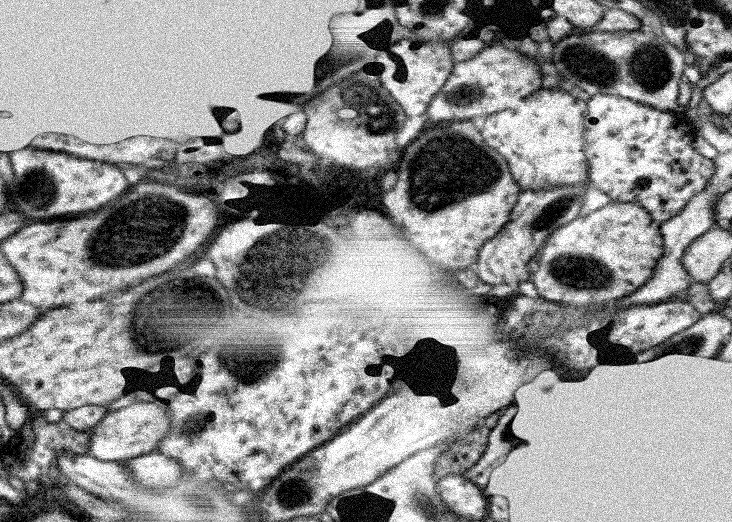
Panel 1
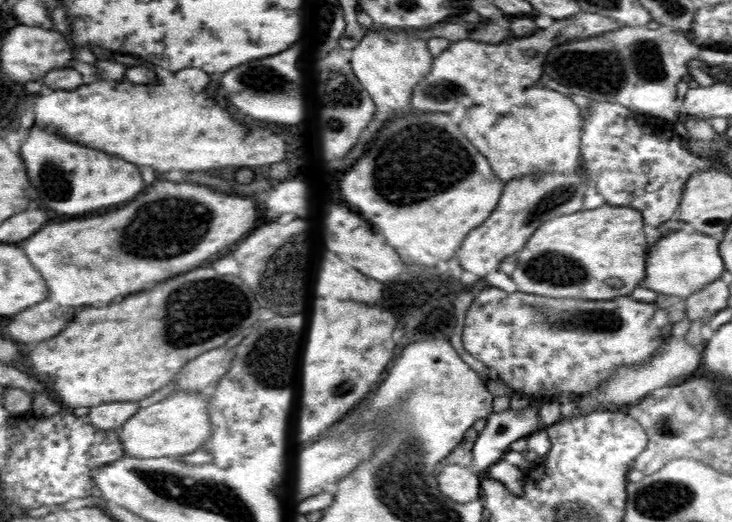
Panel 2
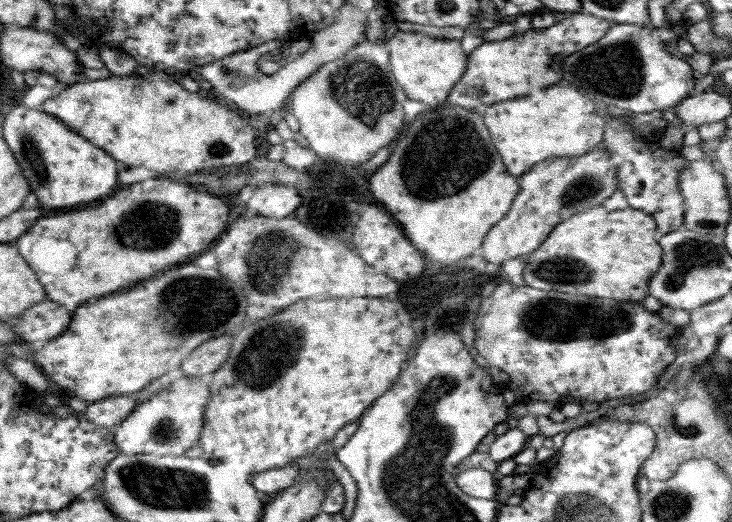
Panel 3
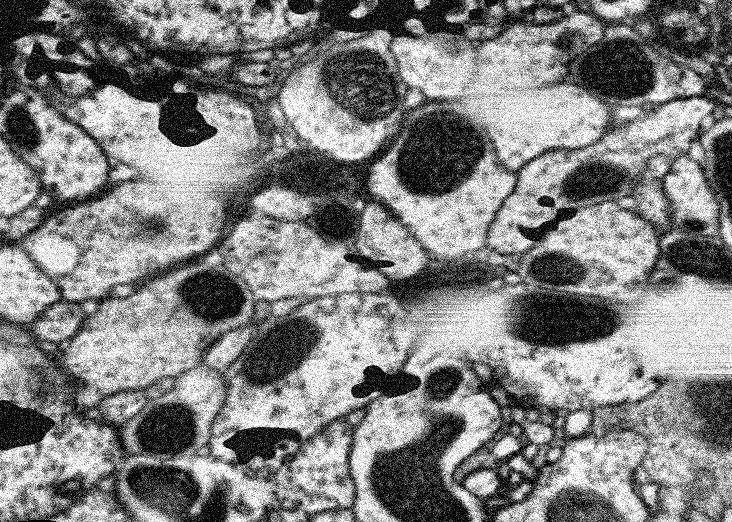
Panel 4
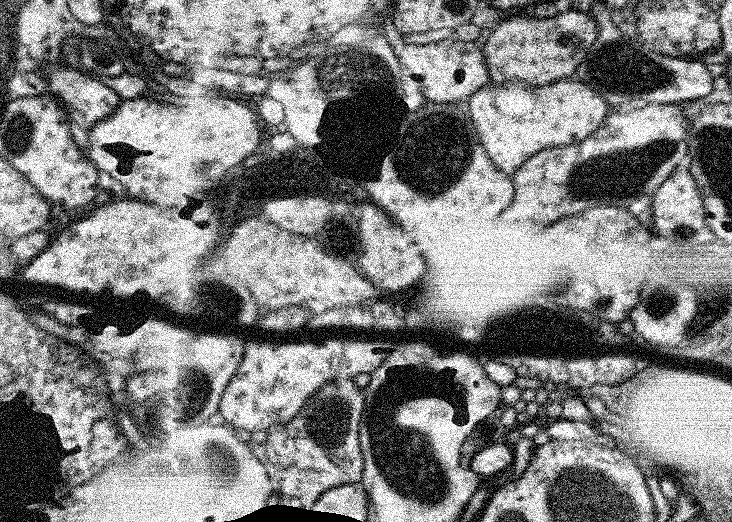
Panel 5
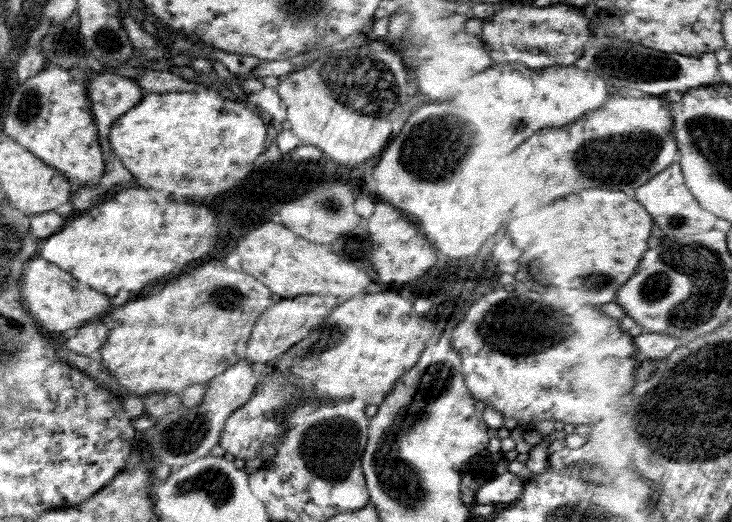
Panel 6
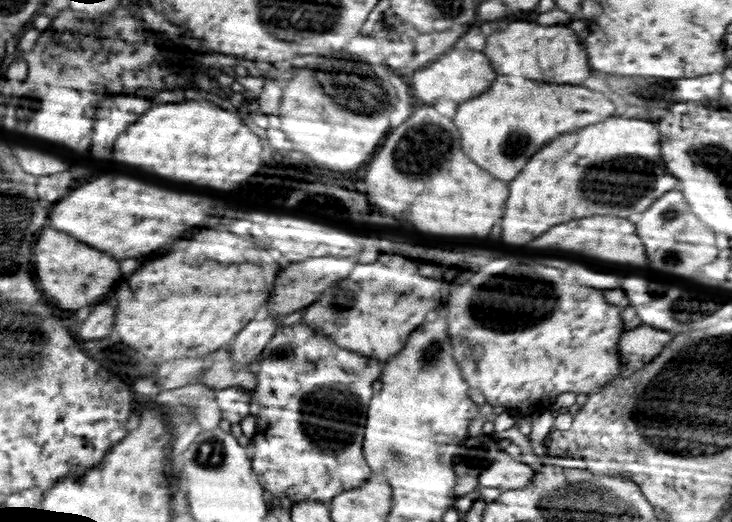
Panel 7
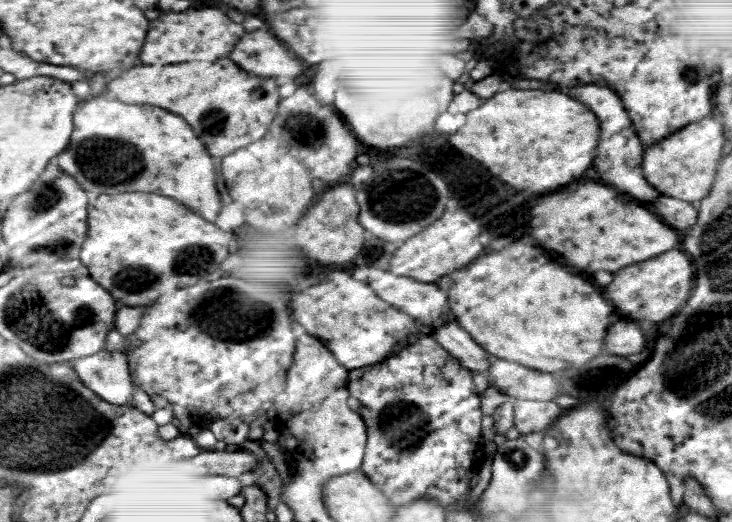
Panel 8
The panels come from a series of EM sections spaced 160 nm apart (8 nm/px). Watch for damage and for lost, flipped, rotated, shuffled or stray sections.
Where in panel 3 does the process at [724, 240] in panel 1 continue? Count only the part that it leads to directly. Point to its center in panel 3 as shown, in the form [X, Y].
[697, 269]

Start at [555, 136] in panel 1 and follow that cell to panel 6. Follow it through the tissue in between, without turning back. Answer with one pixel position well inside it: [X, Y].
[541, 99]

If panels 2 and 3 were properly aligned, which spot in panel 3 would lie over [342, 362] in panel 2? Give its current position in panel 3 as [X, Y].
[360, 363]

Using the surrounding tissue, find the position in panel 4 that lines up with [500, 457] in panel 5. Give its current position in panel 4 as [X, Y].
[497, 479]

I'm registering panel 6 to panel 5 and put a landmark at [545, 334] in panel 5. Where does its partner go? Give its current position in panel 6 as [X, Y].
[554, 327]

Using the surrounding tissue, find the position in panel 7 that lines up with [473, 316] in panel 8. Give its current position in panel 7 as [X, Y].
[264, 291]

